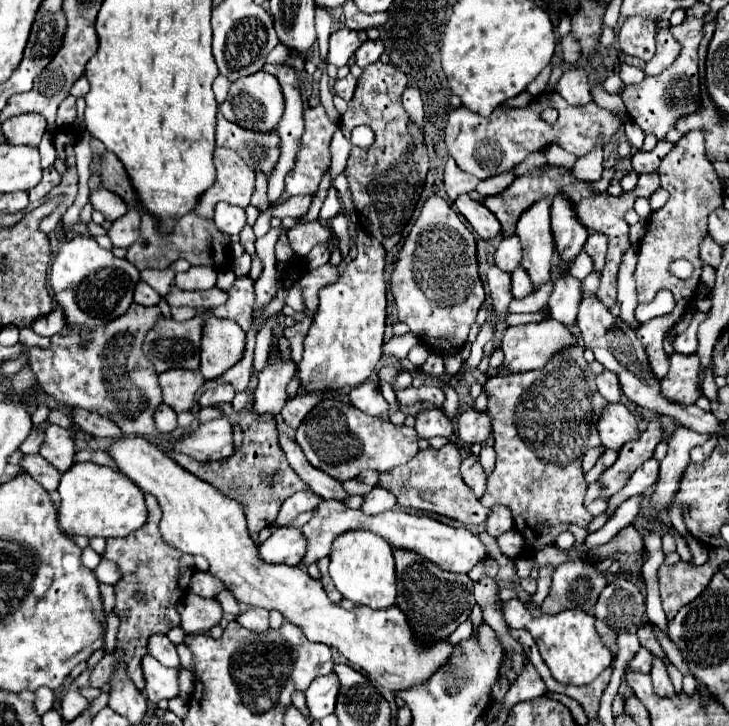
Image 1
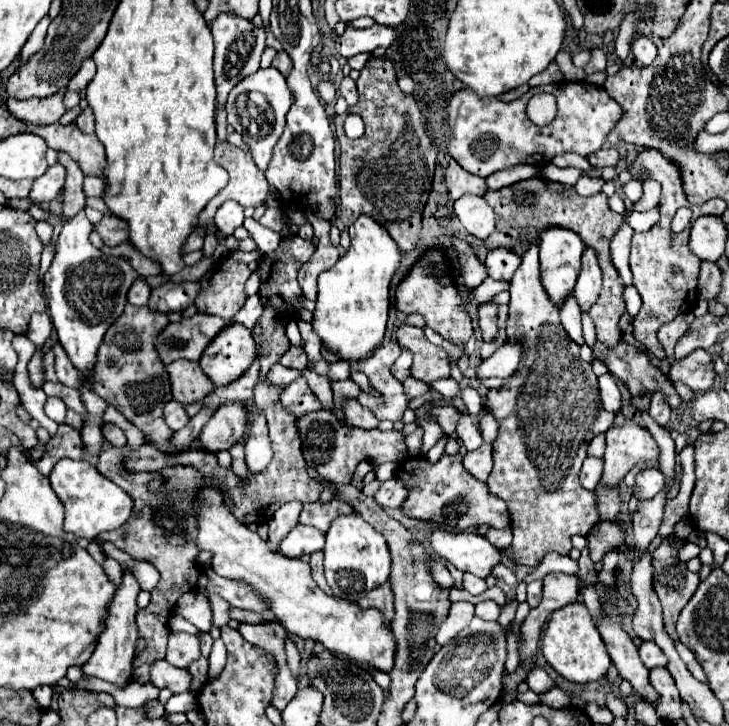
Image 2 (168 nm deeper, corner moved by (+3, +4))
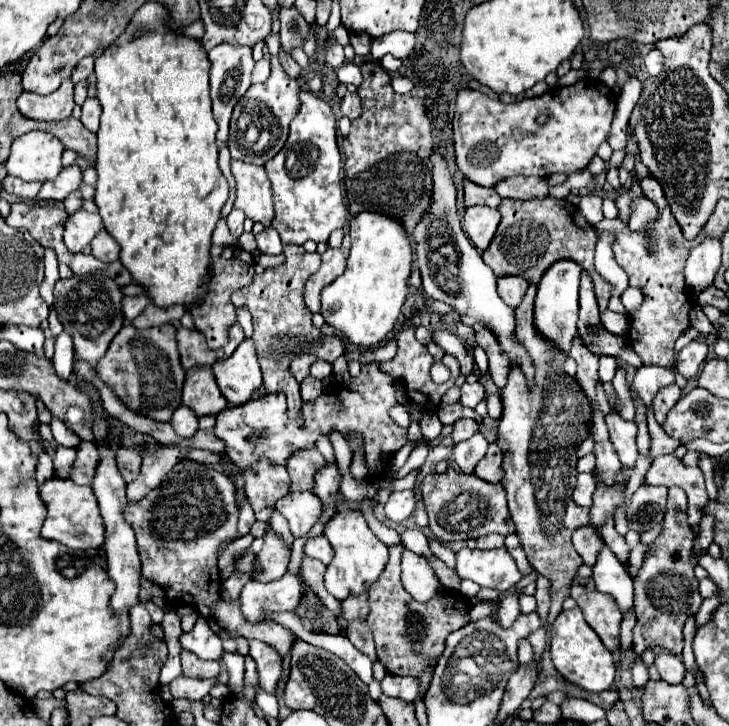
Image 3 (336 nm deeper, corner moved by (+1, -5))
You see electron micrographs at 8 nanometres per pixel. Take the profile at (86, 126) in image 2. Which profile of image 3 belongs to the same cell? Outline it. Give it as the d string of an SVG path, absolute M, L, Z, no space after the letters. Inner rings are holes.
M86 98L86 102L82 104L82 124L90 130L90 132L98 132L98 124L100 124L100 102L98 98Z

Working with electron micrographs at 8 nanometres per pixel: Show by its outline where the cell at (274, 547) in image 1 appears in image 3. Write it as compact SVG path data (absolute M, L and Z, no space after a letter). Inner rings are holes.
M318 536L318 538L310 540L310 542L306 544L306 548L304 548L304 554L320 560L320 562L326 564L326 566L328 566L328 564L332 562L332 558L334 558L334 550L332 550L332 546L330 546L330 542L328 542L326 536Z

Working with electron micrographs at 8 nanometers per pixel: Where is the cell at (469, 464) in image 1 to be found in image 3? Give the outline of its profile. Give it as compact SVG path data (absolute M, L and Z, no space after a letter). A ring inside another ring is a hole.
M494 442L494 444L490 444L488 446L488 452L486 452L486 456L480 460L480 464L478 464L478 468L476 468L476 476L478 478L482 478L482 480L486 480L486 482L500 482L502 480L502 474L504 474L504 470L502 470L502 462L504 462L504 452L502 452L502 448Z

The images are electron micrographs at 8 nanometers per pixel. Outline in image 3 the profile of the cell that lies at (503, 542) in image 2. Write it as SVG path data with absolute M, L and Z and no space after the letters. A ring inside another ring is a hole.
M488 534L476 540L476 548L500 548L500 546L504 546L502 534Z

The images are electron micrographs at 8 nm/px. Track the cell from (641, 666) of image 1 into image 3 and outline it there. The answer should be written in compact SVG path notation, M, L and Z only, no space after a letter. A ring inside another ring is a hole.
M660 652L654 664L656 664L662 680L666 680L668 684L682 684L686 668L678 656L674 656L670 652Z

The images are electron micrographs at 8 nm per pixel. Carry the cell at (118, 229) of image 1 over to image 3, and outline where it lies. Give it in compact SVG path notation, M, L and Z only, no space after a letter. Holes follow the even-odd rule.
M100 230L94 240L90 242L92 246L92 256L96 256L98 260L110 264L110 262L116 262L118 256L120 256L120 248L118 248L118 242L104 230Z

